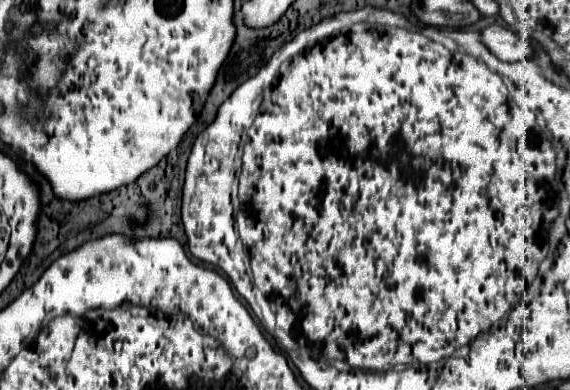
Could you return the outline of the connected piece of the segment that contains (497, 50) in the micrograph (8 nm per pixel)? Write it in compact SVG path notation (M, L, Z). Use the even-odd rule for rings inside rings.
M493 24L487 26L481 34L483 34L483 44L487 44L487 48L505 62L519 62L533 58L531 46L511 28Z

